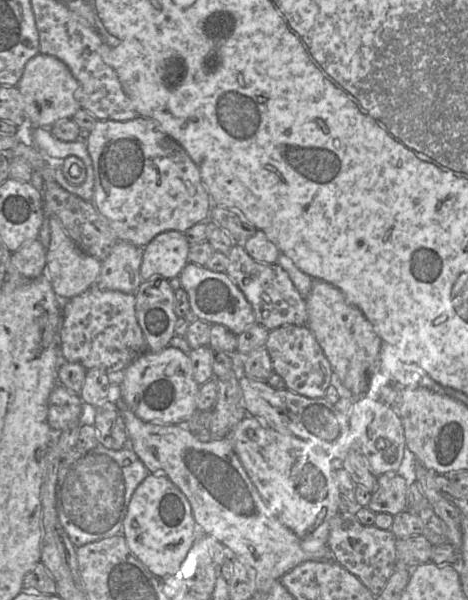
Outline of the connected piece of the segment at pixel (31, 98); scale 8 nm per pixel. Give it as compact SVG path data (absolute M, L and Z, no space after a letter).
M38 53L31 58L25 65L23 74L16 86L23 97L24 115L28 119L33 128L51 128L53 124L64 118L72 118L73 115L81 109L79 104L79 82L71 73L65 63L58 58Z

